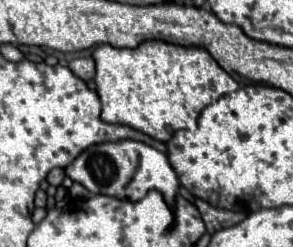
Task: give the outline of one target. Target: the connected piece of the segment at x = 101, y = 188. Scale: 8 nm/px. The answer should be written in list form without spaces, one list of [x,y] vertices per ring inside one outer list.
[[[131,139],[91,145],[65,169],[65,173],[75,183],[81,183],[83,187],[87,187],[93,195],[127,197],[131,201],[145,197],[147,191],[151,191],[151,189],[157,189],[163,193],[165,201],[169,205],[173,205],[173,199],[179,189],[177,175],[171,167],[167,155],[141,141],[131,141]]]

